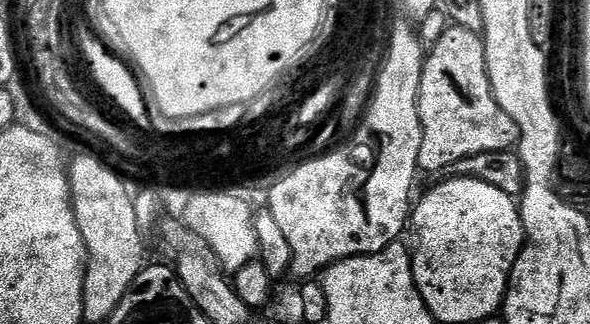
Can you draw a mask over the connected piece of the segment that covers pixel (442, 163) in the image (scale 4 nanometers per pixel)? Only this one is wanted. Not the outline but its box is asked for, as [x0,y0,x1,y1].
[418,26,519,173]

